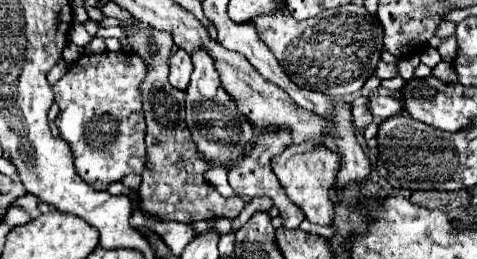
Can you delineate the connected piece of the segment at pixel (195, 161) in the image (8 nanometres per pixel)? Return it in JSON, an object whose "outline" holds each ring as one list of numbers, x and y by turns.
{"outline":[[133,18,131,24,121,22,121,28,127,32,127,42,131,44,131,52,145,60,147,72,141,82,141,102,147,122,147,164,145,172,141,174,143,182,137,188,141,196,141,208,145,212,153,212,155,216,163,216,165,220,179,220,179,222,195,222,207,220,209,216,239,216,245,202,235,196,235,200,223,198,205,178,203,172,209,168,201,156,197,156,197,148,189,140,189,130,185,128,185,92,173,88,167,80,169,74,169,60,171,60,171,36,145,36,141,32,139,20]]}

